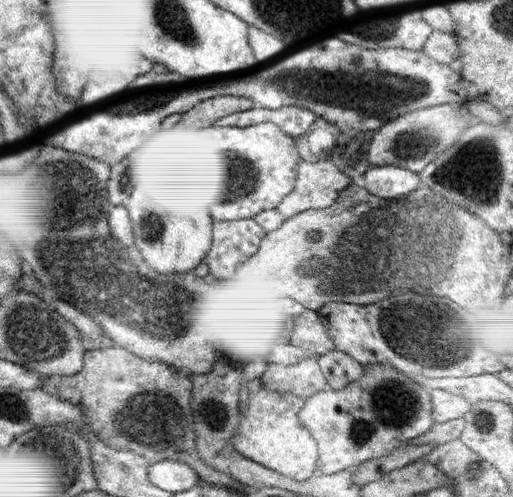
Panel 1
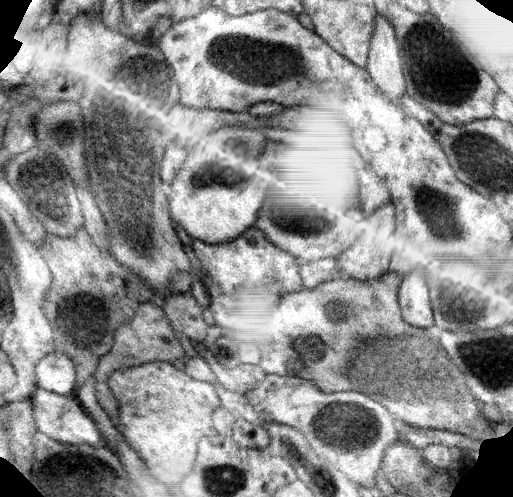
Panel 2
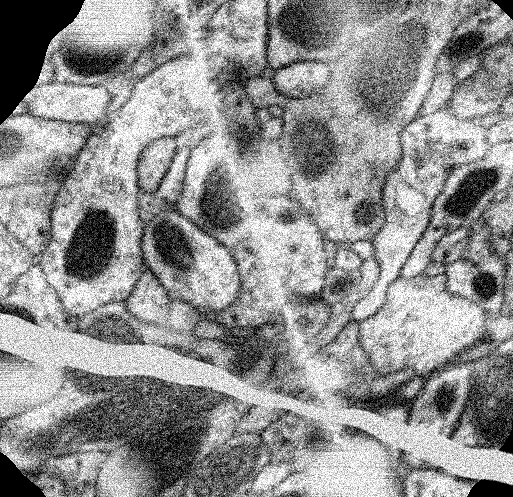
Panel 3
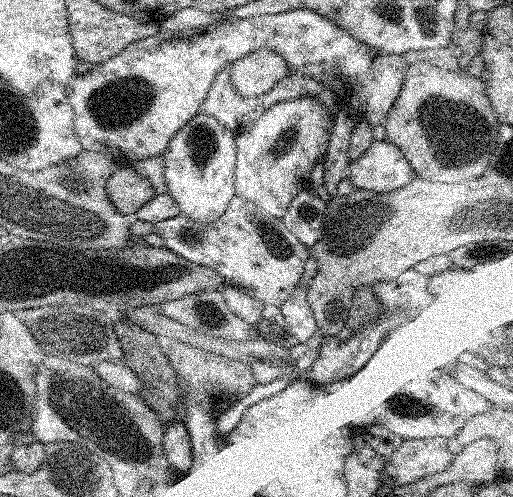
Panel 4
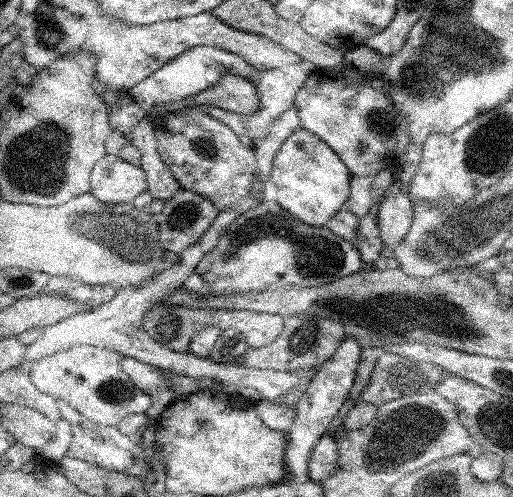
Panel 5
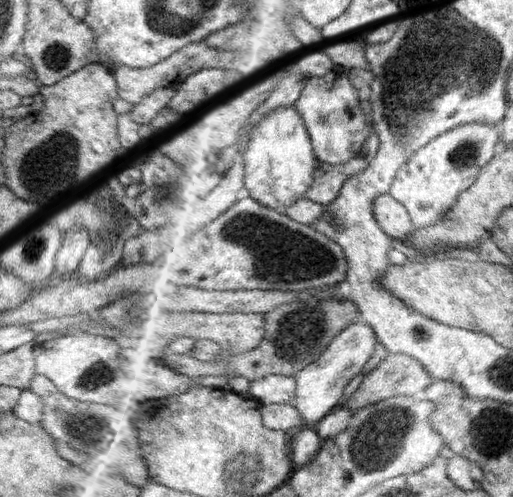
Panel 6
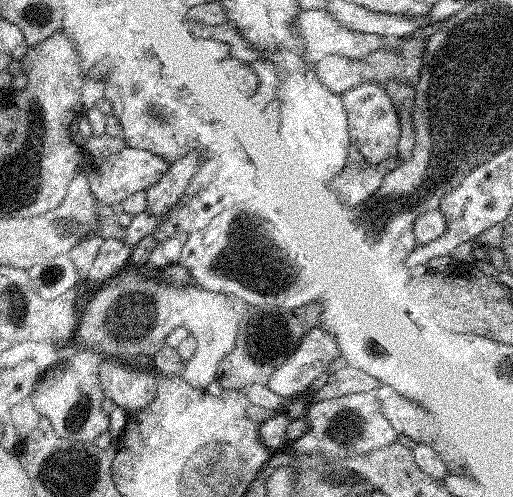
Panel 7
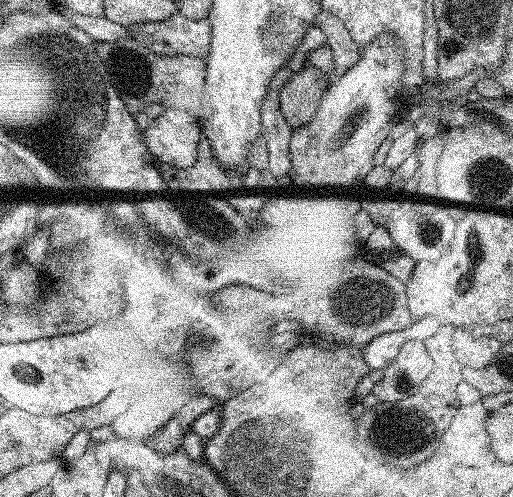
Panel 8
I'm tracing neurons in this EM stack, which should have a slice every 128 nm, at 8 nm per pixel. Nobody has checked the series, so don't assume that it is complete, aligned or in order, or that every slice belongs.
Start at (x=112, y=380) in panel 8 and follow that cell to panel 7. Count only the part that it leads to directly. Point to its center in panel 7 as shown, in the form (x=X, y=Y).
(x=490, y=72)

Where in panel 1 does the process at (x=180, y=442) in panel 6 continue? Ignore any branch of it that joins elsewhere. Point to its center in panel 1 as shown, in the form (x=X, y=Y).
(x=272, y=434)

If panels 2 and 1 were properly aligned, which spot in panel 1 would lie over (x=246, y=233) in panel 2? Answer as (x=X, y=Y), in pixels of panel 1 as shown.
(x=218, y=222)

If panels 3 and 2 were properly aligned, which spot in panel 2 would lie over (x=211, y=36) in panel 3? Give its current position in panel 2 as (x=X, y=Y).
(x=449, y=191)

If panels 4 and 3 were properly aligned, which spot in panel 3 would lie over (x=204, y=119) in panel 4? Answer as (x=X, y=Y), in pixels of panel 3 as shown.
(x=154, y=212)

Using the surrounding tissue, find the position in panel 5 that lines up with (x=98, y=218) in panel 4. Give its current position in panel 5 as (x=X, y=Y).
(x=404, y=246)

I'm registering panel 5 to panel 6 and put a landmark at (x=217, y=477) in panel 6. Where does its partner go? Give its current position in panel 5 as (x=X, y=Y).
(x=215, y=475)

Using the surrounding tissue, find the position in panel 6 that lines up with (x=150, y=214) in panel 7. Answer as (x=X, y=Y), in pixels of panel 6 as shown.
(x=150, y=199)

